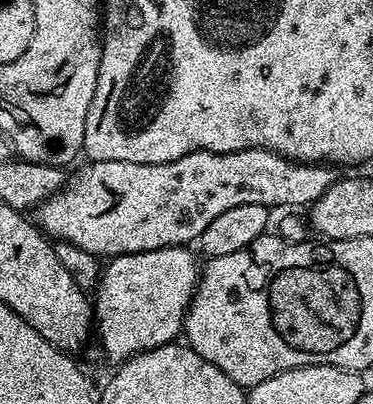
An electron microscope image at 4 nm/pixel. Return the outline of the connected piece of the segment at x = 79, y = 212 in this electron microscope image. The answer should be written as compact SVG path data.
M197 150L168 164L128 164L124 160L104 160L85 165L63 181L58 193L42 202L40 226L51 239L71 242L76 248L97 255L102 260L116 258L119 254L186 246L200 237L204 228L208 228L208 224L212 224L220 212L228 212L228 208L236 208L240 204L309 208L336 181L336 174L330 171L333 169L329 165L293 162L270 150L241 150L223 154Z

